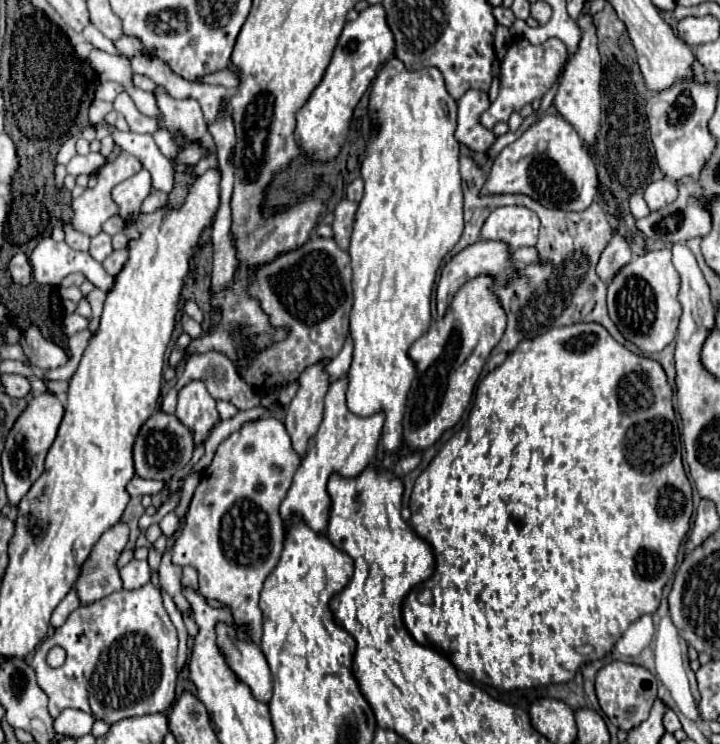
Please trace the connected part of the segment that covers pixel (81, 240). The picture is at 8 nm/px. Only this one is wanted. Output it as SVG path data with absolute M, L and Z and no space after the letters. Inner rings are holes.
M64 221L62 227L64 227L64 233L66 233L66 243L68 243L72 249L88 251L88 247L90 247L90 237L88 237L88 235L76 231L76 229L72 227L72 223L68 223L68 221Z

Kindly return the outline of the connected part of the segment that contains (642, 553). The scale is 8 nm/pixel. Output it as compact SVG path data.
M576 323L556 327L548 333L522 341L506 361L490 371L476 387L474 405L464 427L454 433L426 471L416 479L410 497L410 525L424 537L436 557L436 571L428 583L418 585L404 599L404 625L422 645L424 639L442 651L452 665L470 679L498 689L530 689L570 681L582 663L598 661L620 639L624 629L660 605L662 589L670 581L680 543L690 529L692 487L682 467L682 445L674 423L672 389L662 365L654 359L634 355L614 341L598 323Z

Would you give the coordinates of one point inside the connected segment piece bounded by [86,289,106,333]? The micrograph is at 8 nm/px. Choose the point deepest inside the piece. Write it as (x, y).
(96, 298)

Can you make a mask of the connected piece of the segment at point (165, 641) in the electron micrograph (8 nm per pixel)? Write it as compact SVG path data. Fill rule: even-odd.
M148 583L136 591L122 589L118 593L112 593L104 597L100 605L96 603L92 607L78 607L76 611L72 611L68 621L36 649L30 665L34 667L40 689L44 689L44 693L50 699L52 717L60 715L62 709L72 707L86 711L94 717L108 717L108 721L122 721L136 715L164 713L172 705L176 697L176 677L178 677L176 651L178 651L176 627L172 625L162 605L160 589L154 583ZM54 645L60 645L66 651L66 661L58 669L52 669L46 663L46 655Z

